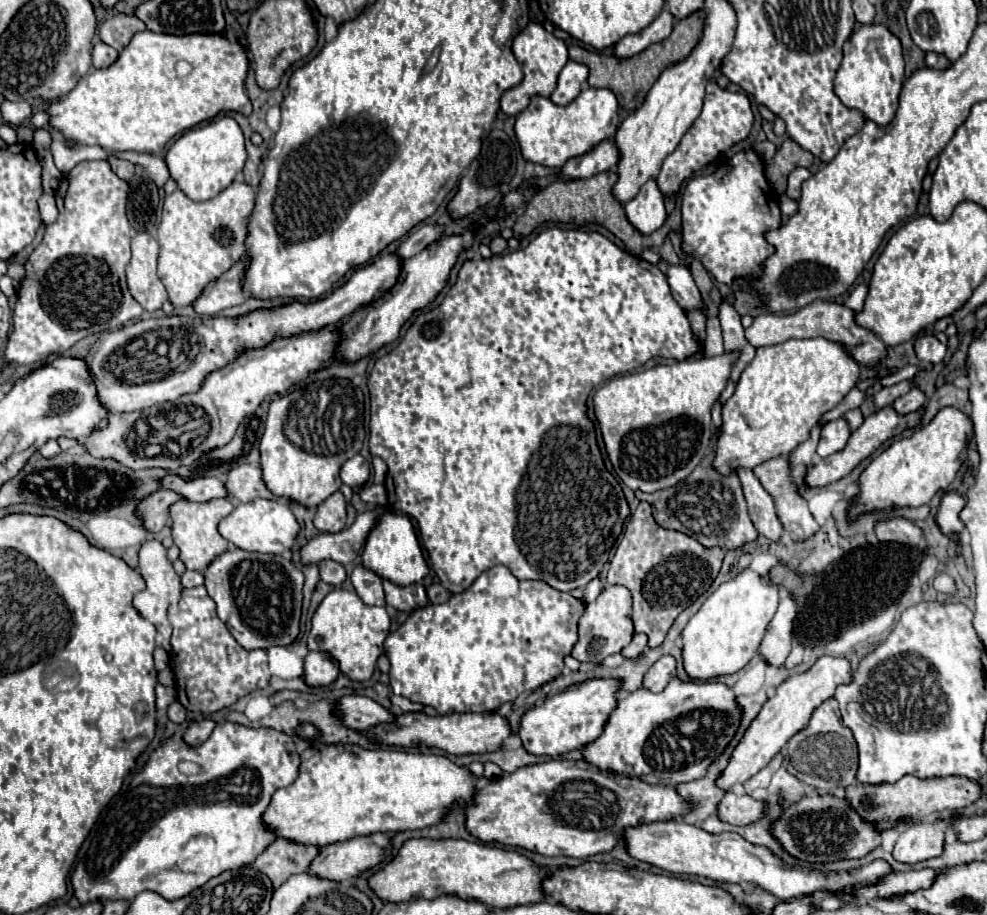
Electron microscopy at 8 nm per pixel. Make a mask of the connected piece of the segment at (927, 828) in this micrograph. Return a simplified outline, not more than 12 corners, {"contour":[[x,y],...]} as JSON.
{"contour":[[945,819],[903,827],[893,857],[919,863],[943,853]]}

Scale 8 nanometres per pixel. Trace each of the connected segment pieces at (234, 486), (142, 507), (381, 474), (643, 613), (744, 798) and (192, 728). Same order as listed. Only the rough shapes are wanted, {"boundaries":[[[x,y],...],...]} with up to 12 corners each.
{"boundaries":[[[237,465],[225,483],[241,503],[271,495],[257,465]],[[157,491],[143,499],[137,515],[147,531],[169,523],[171,503],[183,499],[175,491]],[[374,457],[372,468],[374,484],[384,483],[387,475],[386,463]],[[631,513],[607,583],[659,647],[725,551]],[[727,793],[719,815],[731,825],[763,817],[767,803]],[[213,719],[189,725],[185,741],[189,745],[203,743],[215,729]]]}

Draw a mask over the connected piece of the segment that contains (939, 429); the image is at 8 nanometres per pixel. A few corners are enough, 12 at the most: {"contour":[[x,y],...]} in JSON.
{"contour":[[941,409],[861,473],[851,509],[919,507],[967,459],[971,417]]}

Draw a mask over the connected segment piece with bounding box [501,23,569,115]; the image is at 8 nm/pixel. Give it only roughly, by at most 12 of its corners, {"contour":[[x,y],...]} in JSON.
{"contour":[[539,23],[513,39],[525,77],[503,93],[501,111],[521,113],[549,97],[569,61],[567,45]]}

